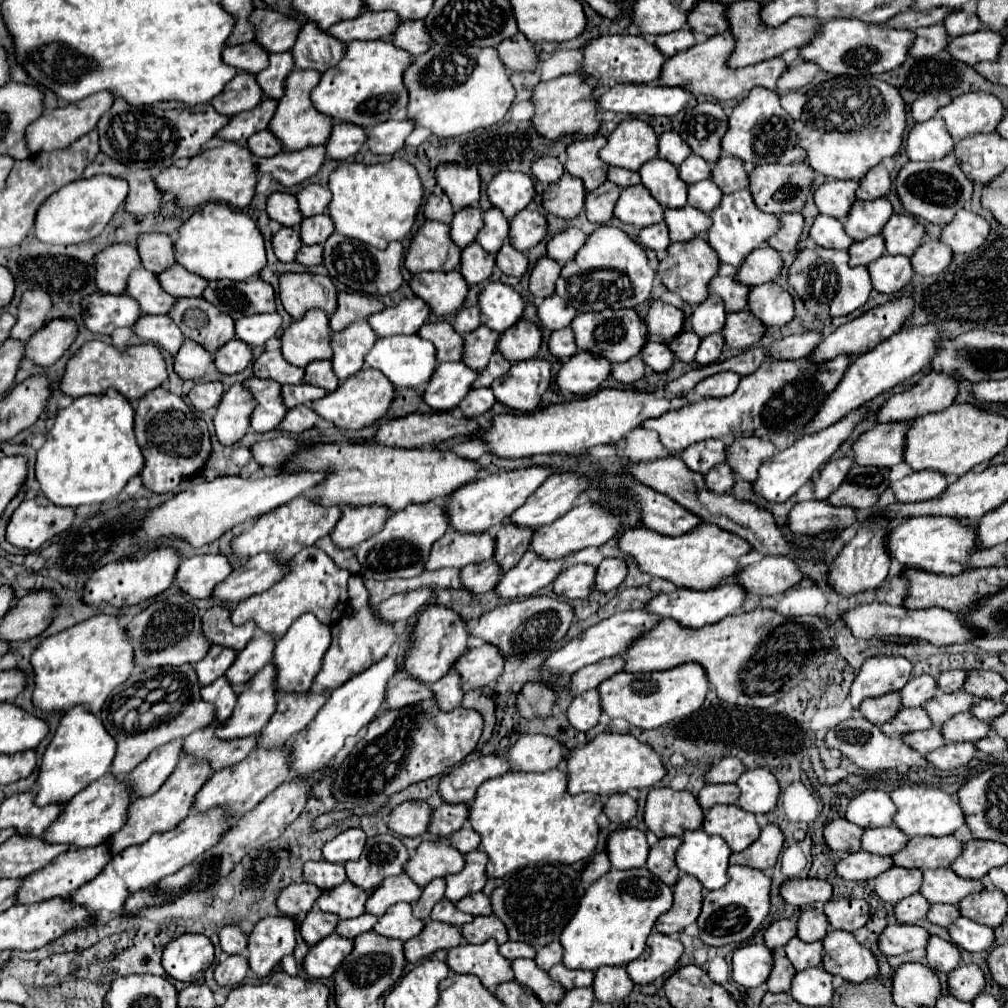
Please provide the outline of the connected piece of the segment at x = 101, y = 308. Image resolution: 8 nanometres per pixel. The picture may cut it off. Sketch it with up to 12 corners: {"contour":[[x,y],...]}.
{"contour":[[126,293],[82,299],[84,325],[102,335],[142,315]]}

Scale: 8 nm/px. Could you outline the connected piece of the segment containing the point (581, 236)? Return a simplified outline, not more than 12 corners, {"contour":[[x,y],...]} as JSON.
{"contour":[[576,227],[556,233],[546,255],[566,263],[586,241]]}

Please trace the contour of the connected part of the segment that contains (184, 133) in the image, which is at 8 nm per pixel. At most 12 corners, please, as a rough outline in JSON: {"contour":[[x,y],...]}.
{"contour":[[130,105],[98,123],[100,149],[162,169],[230,121],[206,105]]}

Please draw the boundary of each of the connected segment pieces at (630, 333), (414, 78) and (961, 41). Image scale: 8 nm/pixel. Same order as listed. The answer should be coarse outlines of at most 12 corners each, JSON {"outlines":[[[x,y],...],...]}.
{"outlines":[[[592,311],[570,327],[578,349],[624,363],[646,343],[632,311]],[[434,45],[404,79],[436,137],[490,127],[516,97],[496,47]],[[982,29],[950,39],[958,61],[998,61],[1002,33]]]}

